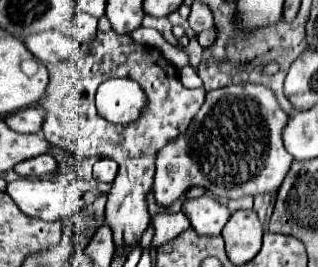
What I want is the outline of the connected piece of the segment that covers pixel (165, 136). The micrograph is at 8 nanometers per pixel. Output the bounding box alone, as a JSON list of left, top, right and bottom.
[40,17,204,249]

